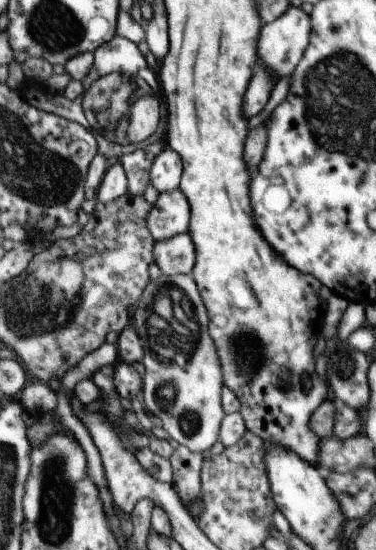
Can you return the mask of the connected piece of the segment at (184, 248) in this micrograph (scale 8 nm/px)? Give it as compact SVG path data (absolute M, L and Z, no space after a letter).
M188 232L156 241L153 259L162 274L190 274L194 267L194 243Z

